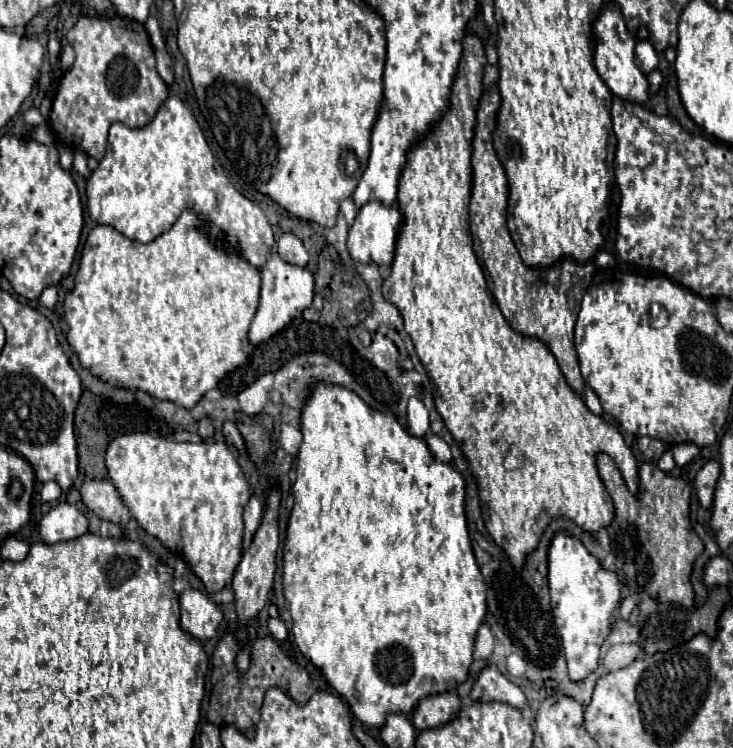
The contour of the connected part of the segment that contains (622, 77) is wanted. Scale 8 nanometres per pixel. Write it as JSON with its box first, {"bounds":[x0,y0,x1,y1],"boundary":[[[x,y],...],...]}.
{"bounds":[593,2,649,104],"boundary":[[[613,2],[605,4],[605,8],[601,10],[599,18],[593,24],[593,32],[597,34],[593,64],[599,76],[603,78],[603,82],[609,86],[609,90],[617,94],[617,98],[625,98],[625,102],[633,100],[637,104],[647,104],[649,102],[649,82],[647,82],[647,76],[635,64],[635,54],[633,54],[635,36],[627,30],[623,16]]]}

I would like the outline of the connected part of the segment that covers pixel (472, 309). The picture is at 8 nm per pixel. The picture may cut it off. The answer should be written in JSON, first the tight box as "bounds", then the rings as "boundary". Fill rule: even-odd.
{"bounds":[383,36,639,566],"boundary":[[[467,36],[463,48],[463,62],[451,92],[451,108],[443,114],[433,132],[409,152],[407,166],[399,178],[397,204],[405,216],[405,222],[397,236],[391,274],[383,282],[383,296],[399,308],[405,322],[405,332],[411,336],[417,356],[431,378],[437,412],[471,464],[479,484],[483,520],[491,538],[509,556],[513,566],[521,566],[521,562],[525,562],[525,554],[537,548],[545,528],[555,518],[567,518],[591,536],[597,536],[601,528],[607,528],[613,522],[613,502],[599,478],[597,454],[603,452],[613,458],[623,474],[625,484],[629,486],[629,492],[635,496],[639,494],[639,466],[619,430],[609,426],[603,418],[591,414],[583,398],[571,390],[549,348],[543,342],[525,338],[509,328],[493,294],[487,288],[469,232],[473,134],[477,126],[477,106],[483,94],[483,70],[487,60],[477,36]],[[479,402],[483,404],[481,410],[477,408]],[[511,444],[521,448],[525,466],[521,470],[507,472],[503,468],[503,456]]]}

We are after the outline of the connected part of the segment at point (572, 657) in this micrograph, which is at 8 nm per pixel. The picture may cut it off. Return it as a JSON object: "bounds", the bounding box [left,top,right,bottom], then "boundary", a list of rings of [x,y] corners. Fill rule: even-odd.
{"bounds":[549,534,621,682],"boundary":[[[559,534],[549,548],[549,594],[553,622],[569,666],[569,678],[571,682],[583,682],[599,666],[599,648],[609,636],[609,618],[621,600],[619,578],[603,570],[579,540]]]}

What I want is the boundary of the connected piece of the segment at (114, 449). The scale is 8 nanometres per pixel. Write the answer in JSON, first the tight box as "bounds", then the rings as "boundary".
{"bounds":[105,432,251,594],"boundary":[[[141,432],[123,434],[109,442],[105,464],[137,524],[167,548],[181,550],[209,594],[229,584],[241,560],[243,510],[251,490],[223,442],[169,442]]]}

